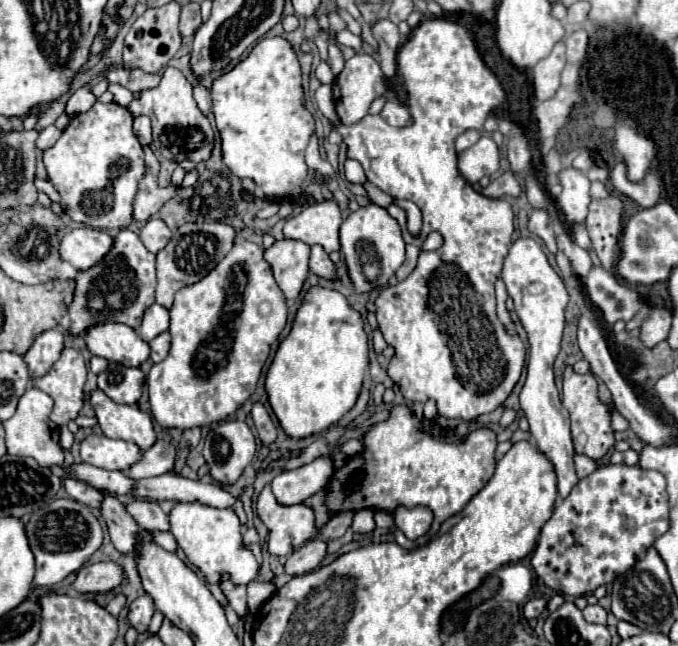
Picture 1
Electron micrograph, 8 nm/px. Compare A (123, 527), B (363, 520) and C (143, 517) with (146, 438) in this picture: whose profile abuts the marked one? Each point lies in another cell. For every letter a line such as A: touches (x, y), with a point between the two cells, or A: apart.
A: apart
B: apart
C: apart

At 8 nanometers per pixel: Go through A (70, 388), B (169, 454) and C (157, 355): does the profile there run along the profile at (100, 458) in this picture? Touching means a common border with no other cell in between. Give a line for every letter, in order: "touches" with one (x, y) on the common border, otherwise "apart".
A: apart
B: touches (137, 461)
C: apart

